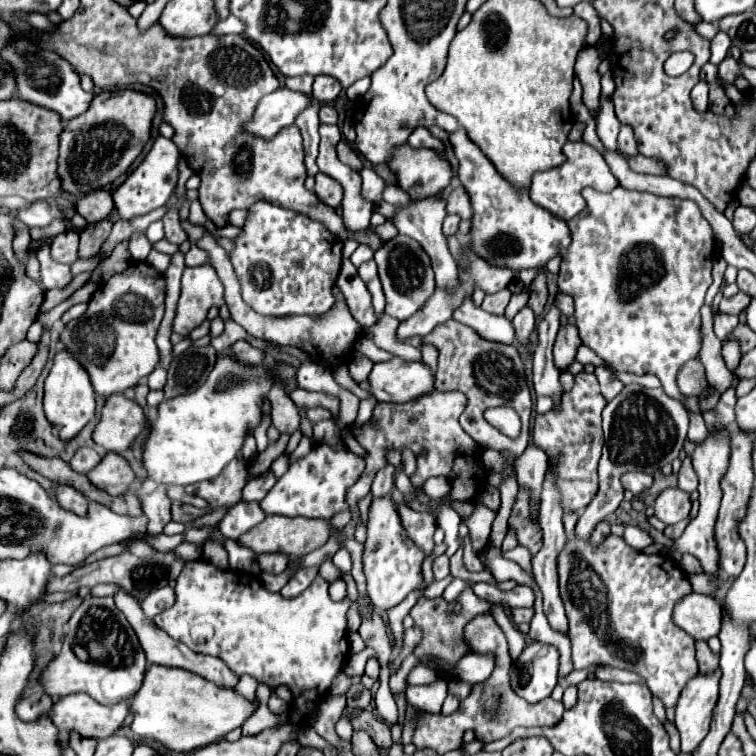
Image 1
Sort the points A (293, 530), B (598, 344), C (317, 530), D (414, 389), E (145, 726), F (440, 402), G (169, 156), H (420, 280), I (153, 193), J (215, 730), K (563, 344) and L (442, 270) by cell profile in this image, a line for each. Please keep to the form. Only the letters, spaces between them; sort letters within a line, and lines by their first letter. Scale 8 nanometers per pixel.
A C
B
D
E J
F
G I
H
K
L

